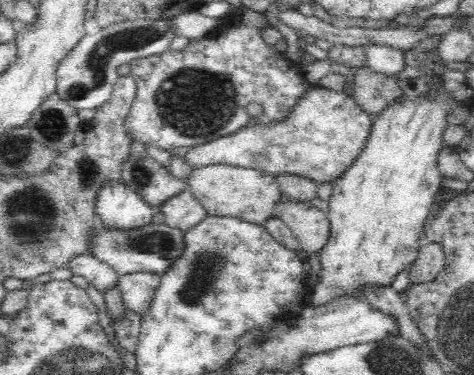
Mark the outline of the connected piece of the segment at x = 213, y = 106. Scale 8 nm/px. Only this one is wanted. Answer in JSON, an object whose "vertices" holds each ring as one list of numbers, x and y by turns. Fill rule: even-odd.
{"vertices":[[240,25,236,31,222,31,219,36,190,40,183,50,168,49,156,55,132,59,130,76,135,79,136,93,132,107,124,121,128,136,146,145,155,145,170,151,174,147,192,147,217,140,250,124,271,124,279,122,294,107,300,96,312,87,300,75,300,69,277,52,262,39,262,32,247,25],[246,105,262,106,259,116,248,116]]}

